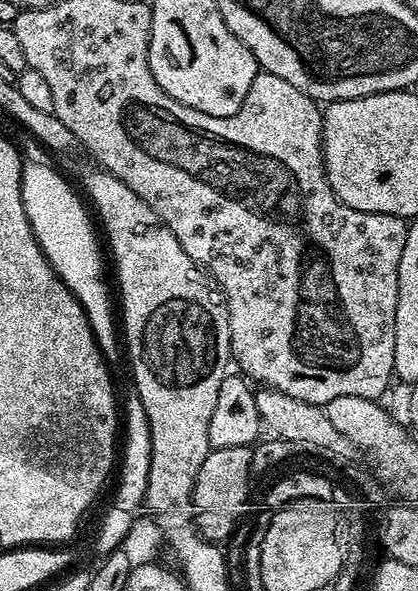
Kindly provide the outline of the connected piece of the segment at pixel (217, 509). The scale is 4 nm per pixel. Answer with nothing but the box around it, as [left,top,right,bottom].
[194,447,252,544]

